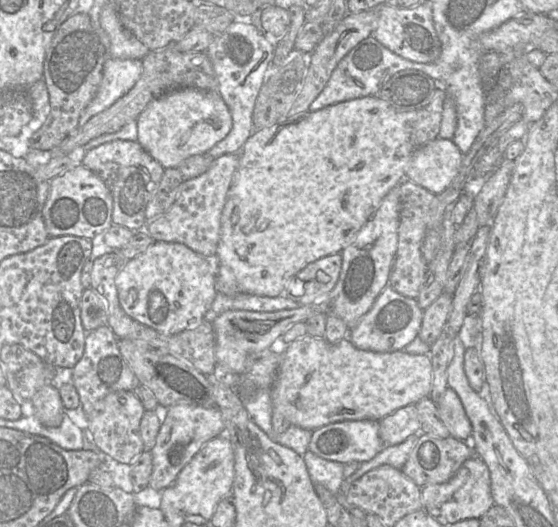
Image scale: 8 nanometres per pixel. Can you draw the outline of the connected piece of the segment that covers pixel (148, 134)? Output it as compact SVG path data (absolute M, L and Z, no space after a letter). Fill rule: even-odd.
M177 88L152 100L136 119L137 142L164 168L176 168L186 158L208 152L232 128L232 117L218 92Z

